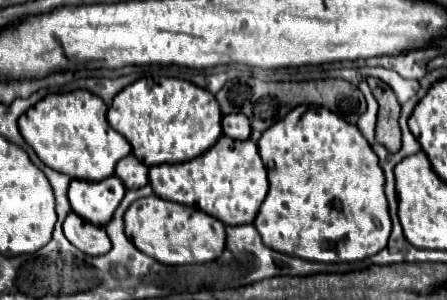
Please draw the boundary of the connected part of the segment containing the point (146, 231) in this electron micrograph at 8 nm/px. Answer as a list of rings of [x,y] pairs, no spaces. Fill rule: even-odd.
[[[151,194],[129,206],[123,216],[125,236],[147,256],[165,264],[203,264],[215,260],[225,250],[225,224],[199,208],[161,200]]]

